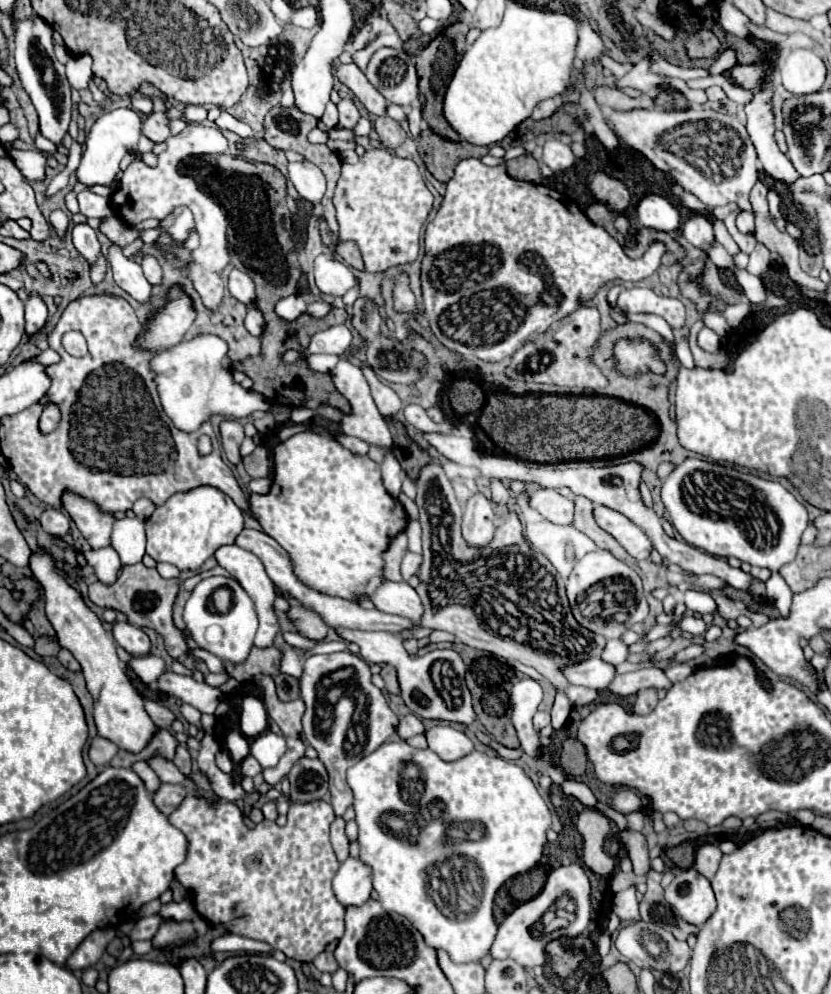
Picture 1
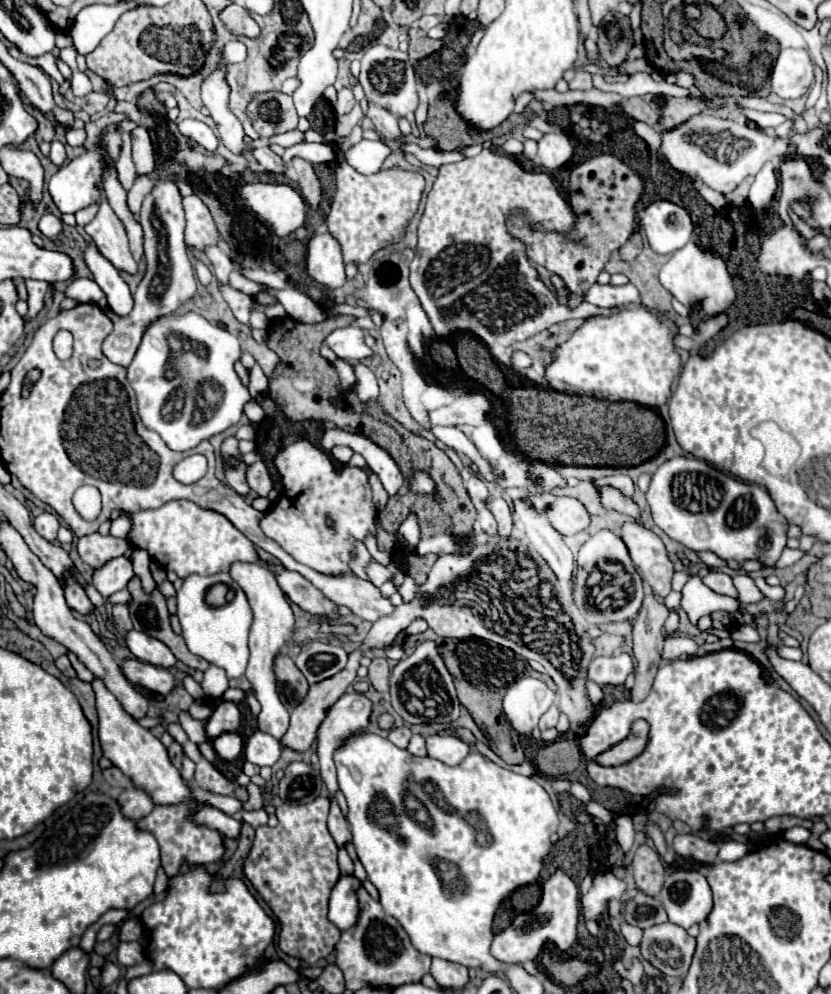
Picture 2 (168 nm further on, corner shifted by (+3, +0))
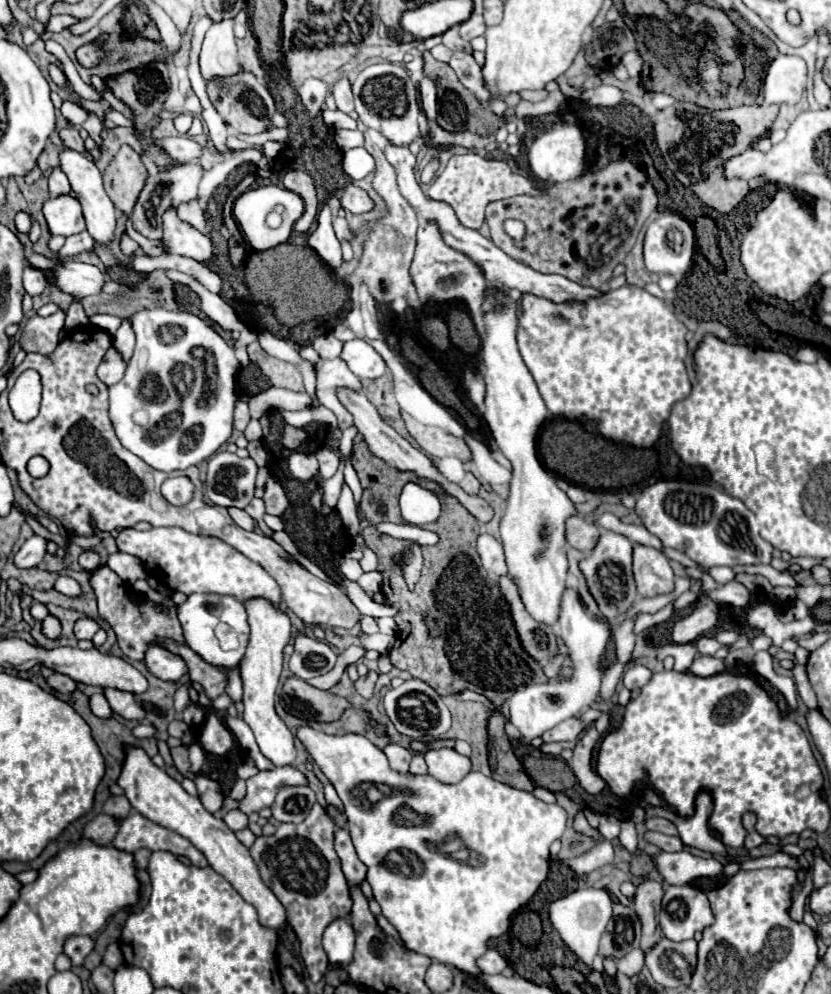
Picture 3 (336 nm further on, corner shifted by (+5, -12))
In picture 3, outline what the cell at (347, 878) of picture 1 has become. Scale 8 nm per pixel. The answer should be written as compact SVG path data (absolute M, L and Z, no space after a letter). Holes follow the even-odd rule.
M347 918L329 924L329 928L323 932L323 948L327 952L329 964L347 966L353 960L353 942L355 942L355 932Z

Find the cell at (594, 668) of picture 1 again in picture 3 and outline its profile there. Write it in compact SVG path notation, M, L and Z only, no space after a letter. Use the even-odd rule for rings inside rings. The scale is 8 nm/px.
M631 666L625 670L625 676L623 676L623 684L625 688L629 690L635 690L635 688L643 688L649 680L651 680L651 670L647 666Z

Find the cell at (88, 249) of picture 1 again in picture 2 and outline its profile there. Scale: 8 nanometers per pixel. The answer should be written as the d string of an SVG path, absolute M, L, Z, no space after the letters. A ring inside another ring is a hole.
M89 244L85 250L85 264L93 274L93 280L99 284L99 288L105 292L105 298L109 302L109 308L121 316L131 312L133 298L129 292L129 286L123 282L121 274L111 266L107 258L99 252L97 246Z

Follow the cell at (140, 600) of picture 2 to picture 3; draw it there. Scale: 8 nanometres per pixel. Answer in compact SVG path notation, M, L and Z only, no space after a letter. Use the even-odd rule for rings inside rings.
M163 640L161 646L169 648L173 654L179 654L187 662L189 678L193 682L199 682L205 688L205 694L209 700L215 700L219 694L225 692L227 676L225 676L225 670L221 666L213 666L213 664L205 662L199 654L195 654L185 644L173 644L171 640Z

